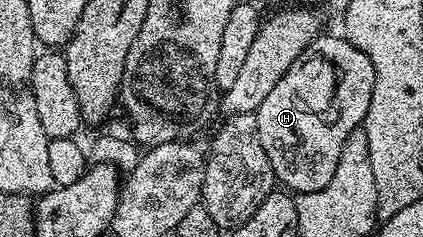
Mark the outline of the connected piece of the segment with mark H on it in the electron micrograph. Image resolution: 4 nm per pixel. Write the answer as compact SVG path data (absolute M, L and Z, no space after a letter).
M328 34L317 35L254 113L258 121L258 141L262 141L262 149L266 149L277 184L292 193L314 193L330 185L330 177L334 177L334 169L338 169L338 157L342 157L342 145L346 145L346 137L363 124L374 93L374 65L370 65L370 57L350 40L339 34Z

